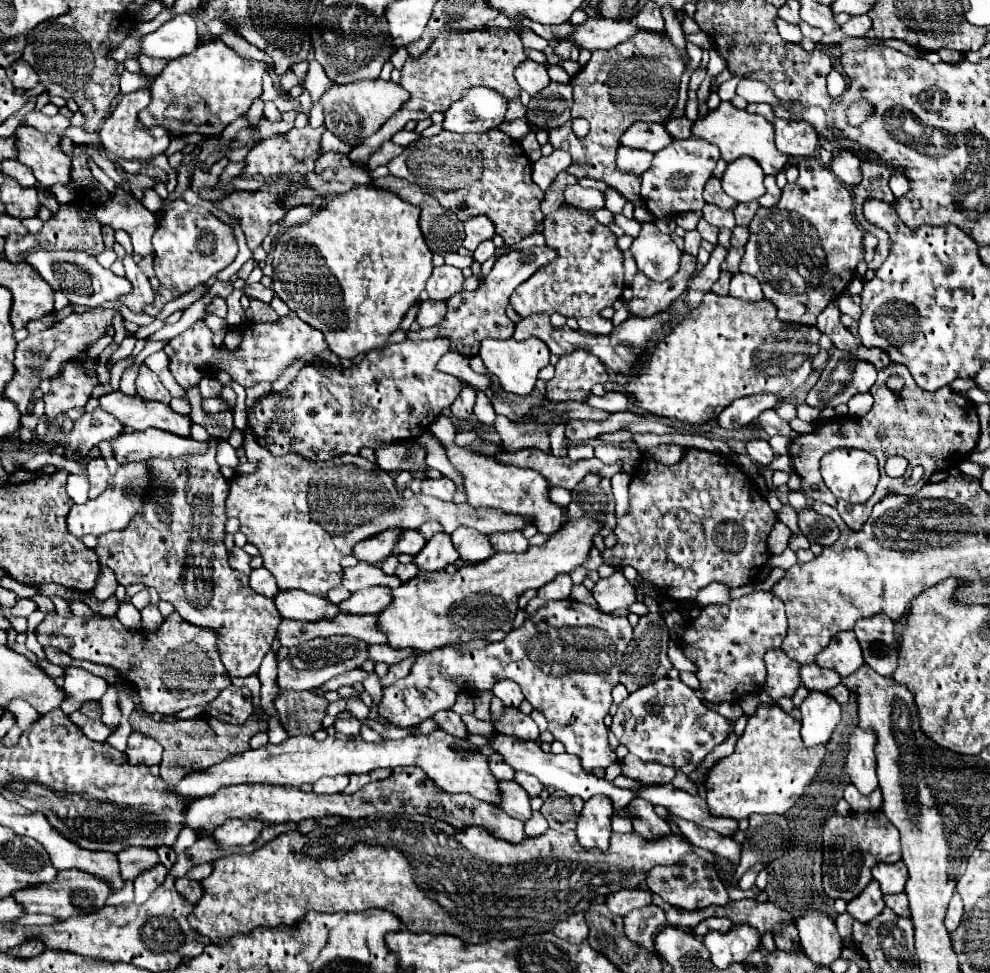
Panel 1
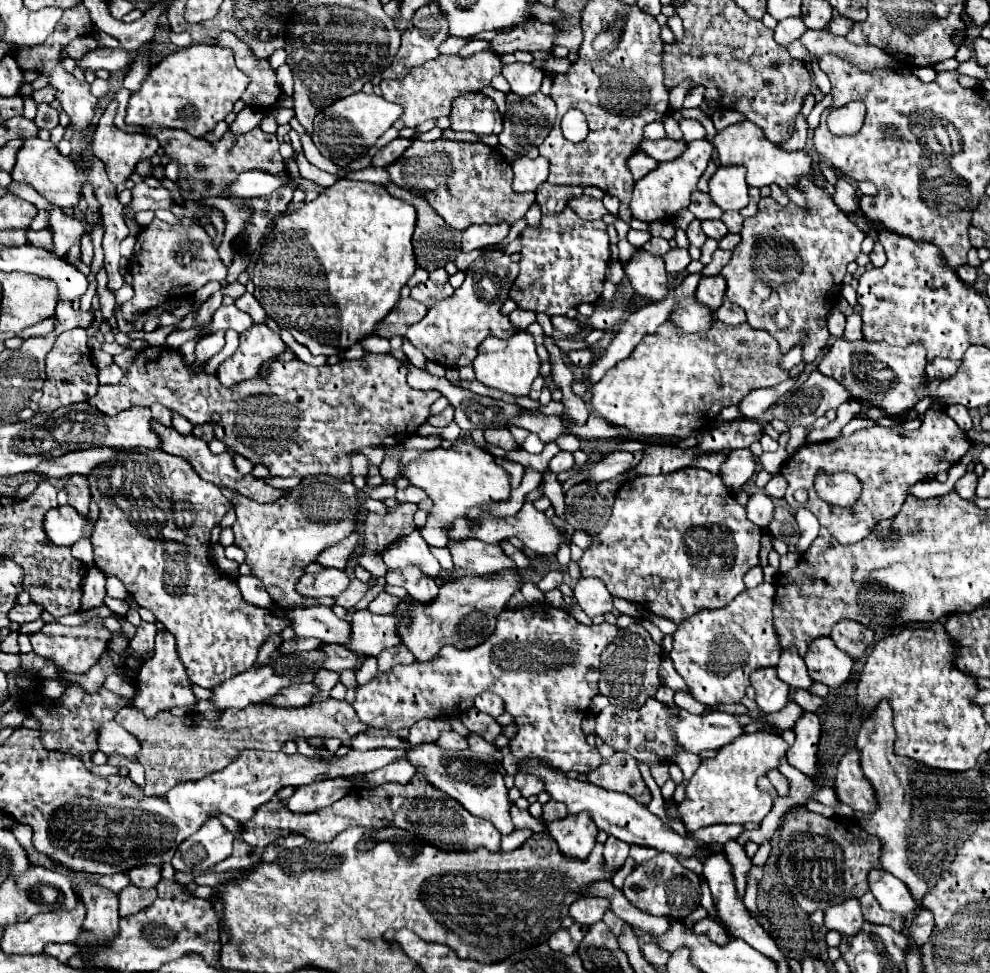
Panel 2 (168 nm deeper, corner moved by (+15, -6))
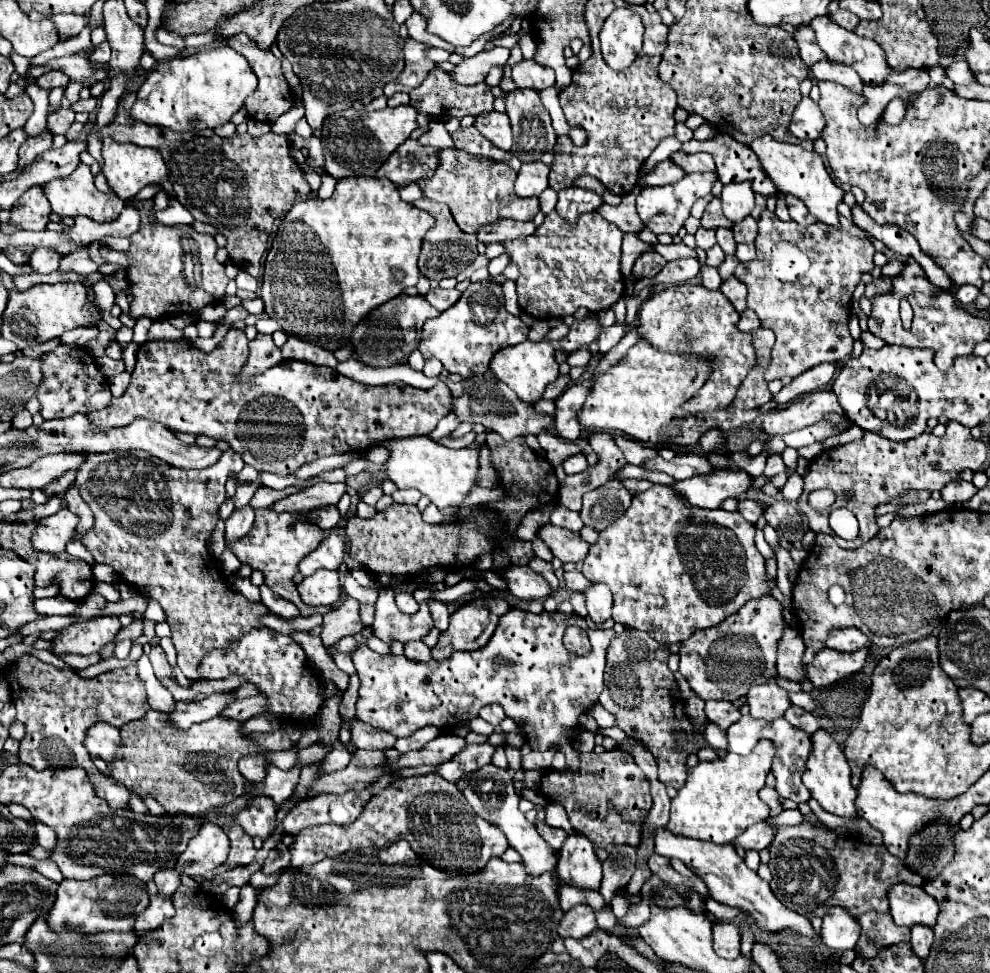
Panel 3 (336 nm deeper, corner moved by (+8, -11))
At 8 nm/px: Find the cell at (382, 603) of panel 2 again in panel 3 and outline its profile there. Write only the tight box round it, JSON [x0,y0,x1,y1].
[395,592,419,614]

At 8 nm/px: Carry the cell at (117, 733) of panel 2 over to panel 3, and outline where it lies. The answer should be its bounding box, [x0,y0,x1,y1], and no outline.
[83,724,119,762]

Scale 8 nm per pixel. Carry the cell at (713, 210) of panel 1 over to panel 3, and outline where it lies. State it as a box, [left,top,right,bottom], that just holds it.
[717,228,735,254]

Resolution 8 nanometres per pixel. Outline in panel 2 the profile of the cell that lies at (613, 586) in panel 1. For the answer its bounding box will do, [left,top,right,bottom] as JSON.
[574,579,614,617]

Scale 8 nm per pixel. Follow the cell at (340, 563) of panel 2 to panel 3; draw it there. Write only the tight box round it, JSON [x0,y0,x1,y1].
[299,530,345,576]

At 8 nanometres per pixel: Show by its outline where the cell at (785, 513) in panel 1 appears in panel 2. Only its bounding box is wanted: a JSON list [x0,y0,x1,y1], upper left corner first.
[746,493,774,527]

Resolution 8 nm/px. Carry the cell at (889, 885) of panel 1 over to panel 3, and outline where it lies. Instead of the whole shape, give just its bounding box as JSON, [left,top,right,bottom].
[889,884,939,928]

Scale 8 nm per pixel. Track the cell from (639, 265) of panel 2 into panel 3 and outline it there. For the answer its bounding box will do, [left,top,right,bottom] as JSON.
[639,284,755,416]

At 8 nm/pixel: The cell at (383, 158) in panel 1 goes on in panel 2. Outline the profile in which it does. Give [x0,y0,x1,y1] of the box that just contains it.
[372,137,410,167]

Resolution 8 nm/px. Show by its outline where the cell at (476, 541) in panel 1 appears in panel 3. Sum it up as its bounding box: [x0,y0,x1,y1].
[505,566,555,600]

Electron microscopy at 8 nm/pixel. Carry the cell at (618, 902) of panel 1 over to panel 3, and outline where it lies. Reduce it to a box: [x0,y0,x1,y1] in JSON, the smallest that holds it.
[559,906,597,938]

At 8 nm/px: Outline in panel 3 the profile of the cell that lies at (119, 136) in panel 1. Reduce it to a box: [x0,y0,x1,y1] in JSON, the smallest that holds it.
[101,140,169,200]

